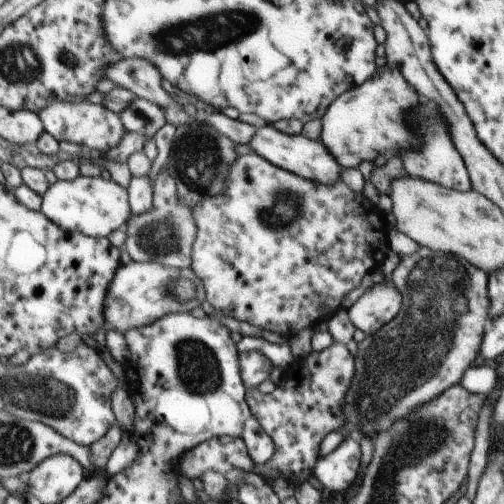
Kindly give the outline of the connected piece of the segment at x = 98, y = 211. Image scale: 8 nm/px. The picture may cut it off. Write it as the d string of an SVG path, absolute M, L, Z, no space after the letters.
M82 174L72 181L58 180L43 195L43 202L41 211L55 224L92 237L106 237L117 229L126 229L132 218L129 188L102 177L86 177Z

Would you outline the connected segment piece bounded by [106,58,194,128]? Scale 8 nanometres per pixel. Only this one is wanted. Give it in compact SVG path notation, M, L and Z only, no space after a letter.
M146 58L123 59L106 70L106 78L116 86L132 90L138 97L156 102L166 112L168 123L179 128L194 121L187 115L174 97L171 98L161 86L161 71L153 61Z

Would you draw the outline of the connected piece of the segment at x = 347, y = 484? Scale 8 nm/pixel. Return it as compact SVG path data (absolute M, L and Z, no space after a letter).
M347 436L343 444L326 457L321 456L314 470L314 476L325 486L328 492L348 492L357 482L359 472L358 441Z

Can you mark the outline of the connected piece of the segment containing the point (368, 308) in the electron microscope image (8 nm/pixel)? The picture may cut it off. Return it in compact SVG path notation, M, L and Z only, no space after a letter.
M381 282L367 288L347 309L355 329L373 335L390 322L402 308L400 290L391 282Z

